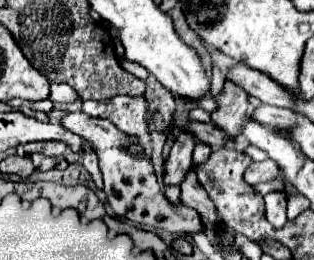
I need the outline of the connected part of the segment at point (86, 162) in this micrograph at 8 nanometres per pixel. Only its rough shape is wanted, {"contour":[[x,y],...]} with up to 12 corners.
{"contour":[[84,151],[82,165],[102,189],[102,173],[96,153]]}

